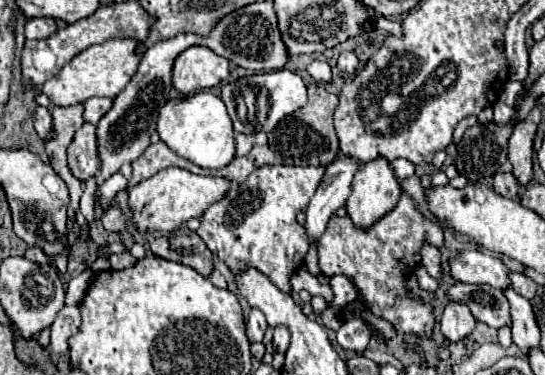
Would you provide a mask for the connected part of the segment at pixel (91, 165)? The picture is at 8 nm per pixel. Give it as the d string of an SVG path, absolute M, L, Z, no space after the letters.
M84 123L76 131L66 153L68 153L68 167L74 177L78 177L80 181L94 177L100 171L100 159L96 151L96 127Z

